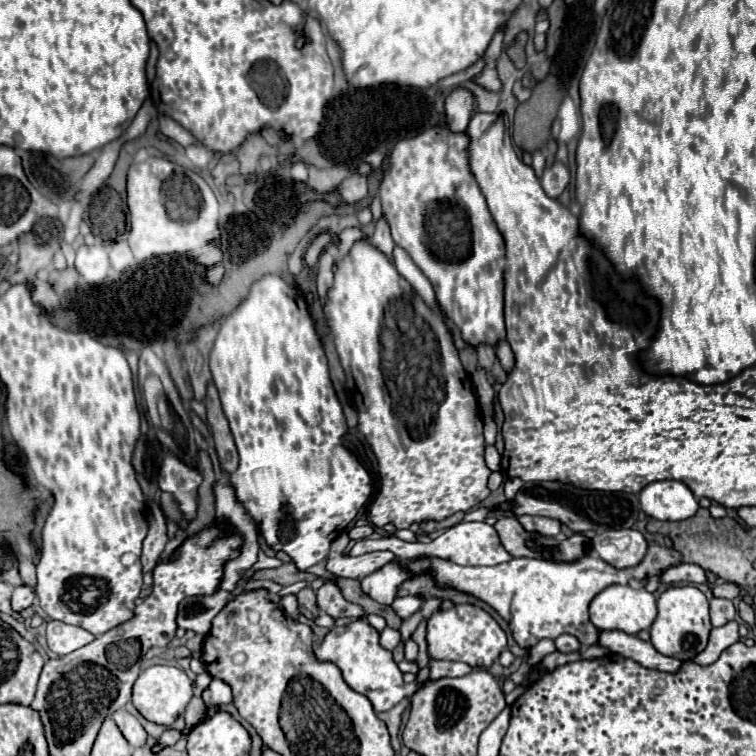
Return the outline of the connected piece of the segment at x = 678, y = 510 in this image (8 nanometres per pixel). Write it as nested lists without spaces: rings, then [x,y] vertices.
[[[655,481],[639,493],[641,509],[659,521],[683,521],[695,515],[699,503],[681,481]]]

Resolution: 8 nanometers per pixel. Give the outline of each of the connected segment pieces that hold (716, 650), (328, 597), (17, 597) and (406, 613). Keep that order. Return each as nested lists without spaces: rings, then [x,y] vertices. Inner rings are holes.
[[[729,621],[727,625],[723,627],[715,627],[711,629],[711,635],[709,635],[709,643],[707,647],[695,657],[695,661],[699,665],[711,665],[719,659],[719,655],[733,643],[739,641],[739,633],[737,633],[737,623],[735,621]]]
[[[331,573],[325,577],[325,583],[317,591],[317,605],[321,607],[323,613],[331,615],[333,619],[341,619],[341,617],[361,617],[365,613],[359,605],[349,603],[349,601],[343,599],[341,589],[337,585],[337,577],[331,575]]]
[[[21,585],[21,587],[15,587],[13,589],[13,599],[11,599],[11,609],[15,613],[27,609],[33,605],[33,599],[35,599],[35,589],[33,587],[27,587],[27,585]]]
[[[399,597],[399,599],[393,601],[391,607],[395,609],[395,613],[399,617],[411,617],[421,607],[421,599],[417,599],[417,597]]]

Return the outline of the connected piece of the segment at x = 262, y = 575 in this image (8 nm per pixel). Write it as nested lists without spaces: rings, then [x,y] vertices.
[[[289,561],[289,563],[283,563],[281,567],[277,569],[263,569],[263,571],[255,571],[253,573],[255,579],[271,579],[275,583],[279,583],[281,587],[287,587],[287,585],[293,585],[295,581],[313,581],[315,577],[309,575],[309,573],[301,573],[297,571],[295,563]]]

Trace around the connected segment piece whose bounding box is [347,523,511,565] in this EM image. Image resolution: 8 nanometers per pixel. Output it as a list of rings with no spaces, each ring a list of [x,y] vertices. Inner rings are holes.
[[[459,523],[455,527],[449,527],[445,533],[433,537],[429,543],[421,543],[421,541],[407,543],[397,537],[383,537],[377,541],[361,539],[361,541],[355,541],[355,545],[351,547],[351,551],[347,551],[347,555],[363,555],[363,553],[379,551],[379,549],[389,549],[403,561],[415,559],[421,555],[429,555],[429,557],[441,557],[441,559],[453,561],[457,565],[499,565],[499,563],[511,559],[511,555],[503,549],[497,531],[489,523]]]

